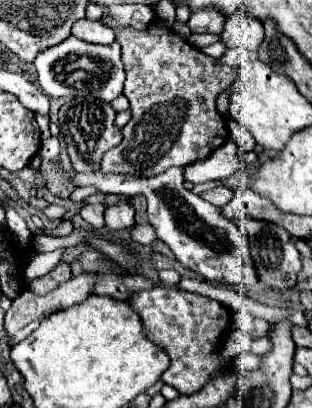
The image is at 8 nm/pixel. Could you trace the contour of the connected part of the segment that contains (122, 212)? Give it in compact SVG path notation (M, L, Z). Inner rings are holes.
M127 203L107 207L107 211L105 211L105 227L107 227L107 231L117 233L117 231L133 227L133 223L135 223L133 215L135 215L135 211Z

